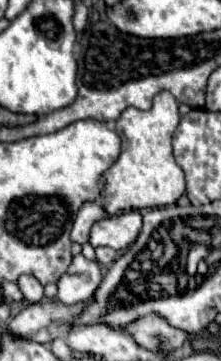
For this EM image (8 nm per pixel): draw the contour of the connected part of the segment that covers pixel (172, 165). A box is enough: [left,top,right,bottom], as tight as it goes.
[99,91,185,215]

